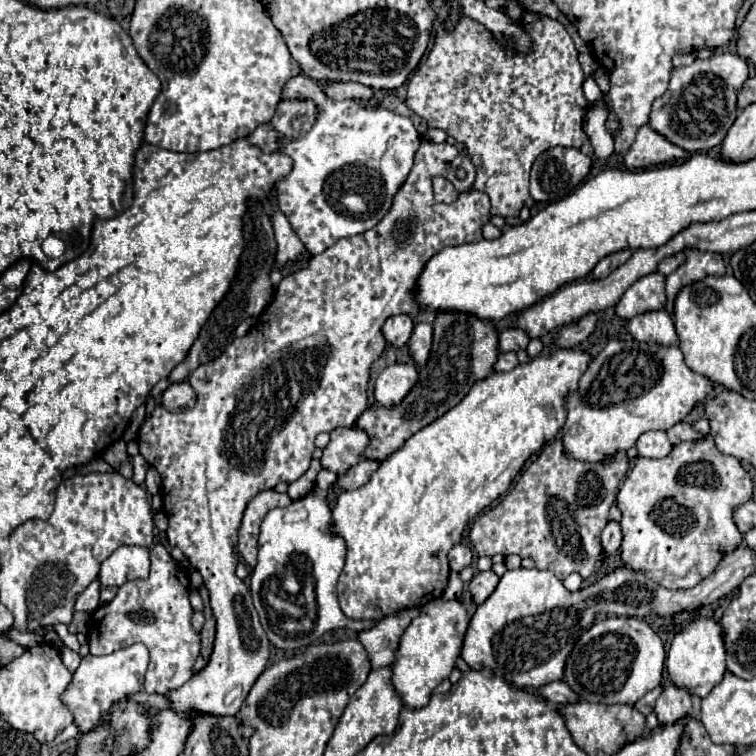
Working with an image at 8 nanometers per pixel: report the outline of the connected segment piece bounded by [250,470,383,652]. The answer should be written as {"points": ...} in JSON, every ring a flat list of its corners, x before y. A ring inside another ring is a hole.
{"points":[[320,470,316,486,308,496,294,500,286,508,270,510,260,524,258,564,250,576,250,592,268,640,286,652,316,644,332,630,348,628,360,632,383,619,354,622,346,618,338,606,336,582,344,568,346,542,342,536,332,534,334,520,326,496,334,482,336,474]]}

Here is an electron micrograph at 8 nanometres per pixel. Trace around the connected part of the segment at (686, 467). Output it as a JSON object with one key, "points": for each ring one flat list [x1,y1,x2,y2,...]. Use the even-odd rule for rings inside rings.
{"points":[[714,440,702,442,680,442,672,448,672,452,660,460,652,458,636,458,632,468,626,474,626,480,618,492,618,508,622,510,622,546,620,546,620,560,628,568,636,572,658,574,650,576,656,584,678,590,678,588,694,588,702,582,726,552,732,552,744,542,744,534,738,532,734,524,734,510,748,500,752,500,754,484,750,474,742,468,740,460,734,456,724,456]]}

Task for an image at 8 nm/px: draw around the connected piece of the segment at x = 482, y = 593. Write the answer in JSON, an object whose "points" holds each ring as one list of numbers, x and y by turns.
{"points":[[492,570,474,574,474,578,472,578,470,586,468,586,468,590,470,590,470,594,472,594,472,600,474,600,476,604,482,604,482,602,494,592,498,580,500,580,500,578,498,578]]}

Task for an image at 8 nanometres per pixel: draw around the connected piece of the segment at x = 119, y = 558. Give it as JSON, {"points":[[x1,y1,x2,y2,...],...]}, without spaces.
{"points":[[122,546,112,556,108,556,102,562,98,580,100,588,112,588,112,586,122,586,126,580,136,580,136,578,146,578,150,570,150,558,148,558,148,548,142,546]]}

